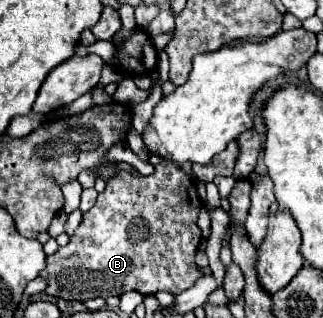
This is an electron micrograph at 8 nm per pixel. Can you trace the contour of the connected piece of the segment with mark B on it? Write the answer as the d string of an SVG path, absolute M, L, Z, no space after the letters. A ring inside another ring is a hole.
M159 163L155 165L155 173L149 177L119 171L111 177L111 181L107 181L107 187L99 193L97 203L83 215L83 221L71 235L69 245L47 257L47 267L39 273L47 281L45 295L65 301L87 301L93 297L107 299L109 295L123 295L125 291L153 295L157 291L181 293L193 287L195 281L203 277L195 265L195 253L203 237L197 227L197 213L201 205L195 183L177 163Z

